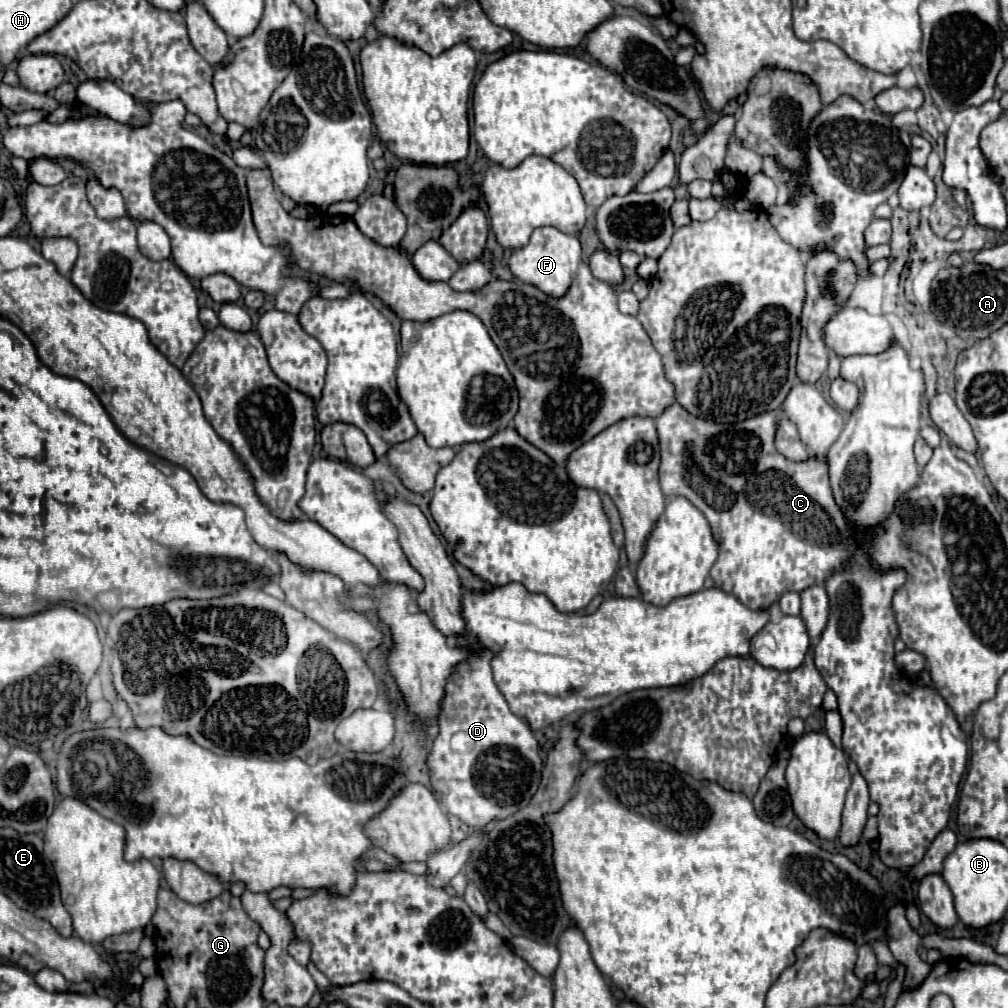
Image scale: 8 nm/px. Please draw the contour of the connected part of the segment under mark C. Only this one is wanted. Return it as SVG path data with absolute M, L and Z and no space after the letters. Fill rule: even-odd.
M672 402L658 418L656 418L656 428L658 428L658 438L660 438L660 454L662 454L662 464L660 464L660 486L662 486L662 492L666 498L676 498L676 496L684 496L688 498L710 522L712 526L712 532L714 532L714 538L718 542L718 560L714 562L714 568L710 570L710 576L714 580L714 584L718 588L722 588L724 592L728 592L728 586L730 592L742 602L746 604L748 608L752 610L758 610L758 608L768 608L772 602L776 602L780 598L782 592L786 590L794 590L794 592L800 592L812 584L822 584L828 574L842 566L842 562L852 556L852 552L856 550L856 538L854 538L854 532L848 528L844 516L840 514L840 508L836 506L834 498L832 498L832 490L830 490L830 482L828 482L828 466L826 462L820 462L820 460L806 460L806 462L790 462L786 460L784 456L780 456L780 452L776 450L774 446L774 438L776 438L776 426L780 422L780 412L764 412L764 416L754 416L754 418L748 418L744 422L738 422L734 426L722 426L722 424L714 424L714 422L706 422L706 420L700 420L692 414L688 414L678 402ZM694 466L700 468L700 472L694 470Z

